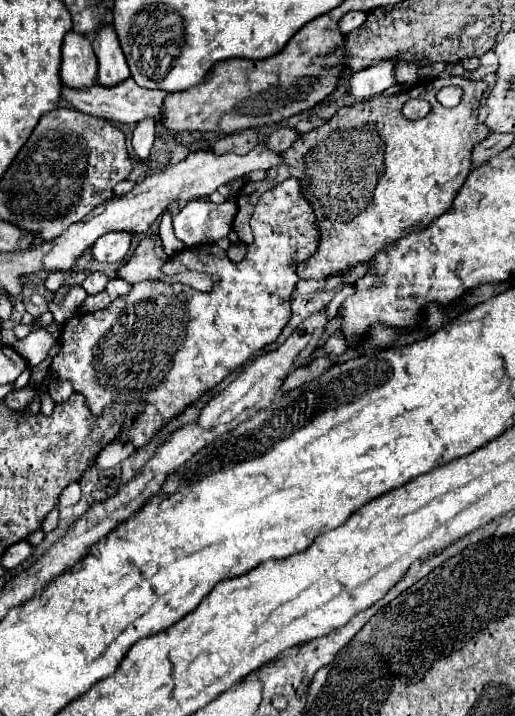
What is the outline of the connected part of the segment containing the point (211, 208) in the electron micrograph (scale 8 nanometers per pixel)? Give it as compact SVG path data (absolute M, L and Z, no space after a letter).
M226 200L224 204L212 204L212 202L188 202L174 218L174 234L178 240L182 240L188 248L216 242L220 238L226 238L232 230L232 220L236 216L236 204L232 200Z

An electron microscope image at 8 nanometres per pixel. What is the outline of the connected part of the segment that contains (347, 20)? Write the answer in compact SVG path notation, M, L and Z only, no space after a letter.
M348 12L348 14L344 14L344 16L340 18L340 22L338 22L340 32L342 32L342 34L352 32L354 28L358 28L358 24L362 24L362 18L366 18L364 12Z

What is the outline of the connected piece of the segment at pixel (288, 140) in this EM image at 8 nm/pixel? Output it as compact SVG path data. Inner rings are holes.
M280 128L280 130L274 130L268 138L266 138L266 146L272 150L272 152L284 152L288 150L294 142L296 142L298 134L292 130L292 128Z

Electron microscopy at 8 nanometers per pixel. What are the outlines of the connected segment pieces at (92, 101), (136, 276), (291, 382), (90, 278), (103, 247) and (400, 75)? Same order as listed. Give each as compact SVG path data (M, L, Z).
M126 78L124 82L120 82L116 86L92 84L92 86L82 88L82 90L74 90L74 88L62 86L60 94L62 94L62 100L66 100L78 112L92 114L92 116L106 118L106 120L120 122L120 124L136 124L136 122L140 122L146 116L154 116L156 120L160 120L160 108L162 108L162 102L166 98L166 92L140 88L138 84L134 84L132 78Z
M150 236L150 238L144 238L132 258L118 268L118 278L126 280L128 284L136 284L136 282L144 282L144 280L166 280L164 272L160 270L162 264L168 260L164 248L162 248L162 242L160 242L160 236Z
M325 357L316 358L311 363L301 366L295 371L291 372L286 377L281 389L283 392L287 392L306 382L310 382L310 380L317 378L326 372L330 365L333 366L334 364L335 363L332 362L330 363L330 360Z
M90 272L90 274L80 282L80 286L86 290L88 296L94 296L94 294L98 294L98 292L104 290L106 282L108 282L108 276L106 276L106 274L102 274L102 272Z
M114 232L100 236L100 240L92 246L92 256L98 262L122 262L130 250L130 234Z
M408 62L408 64L398 64L394 66L394 78L398 84L414 84L418 80L418 66Z

